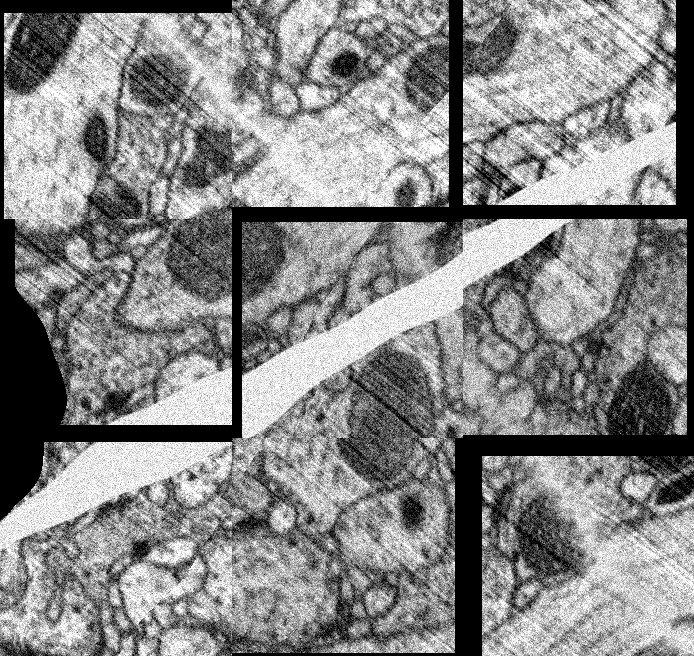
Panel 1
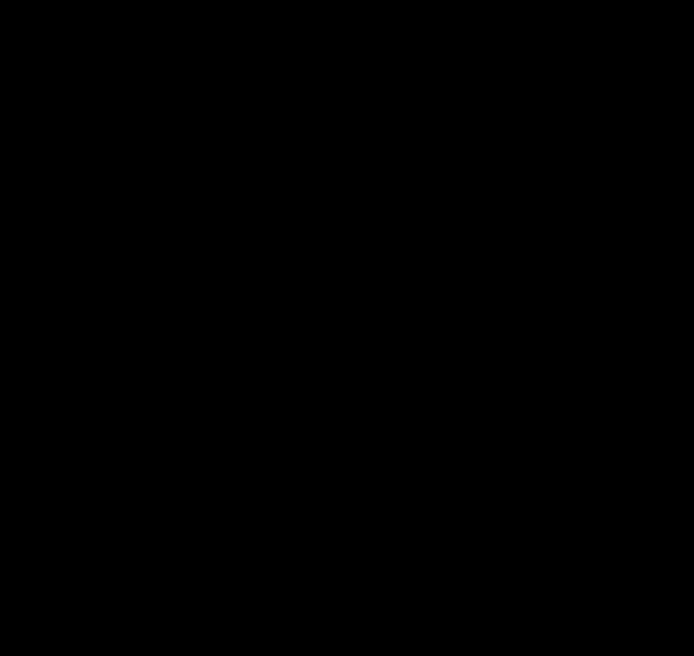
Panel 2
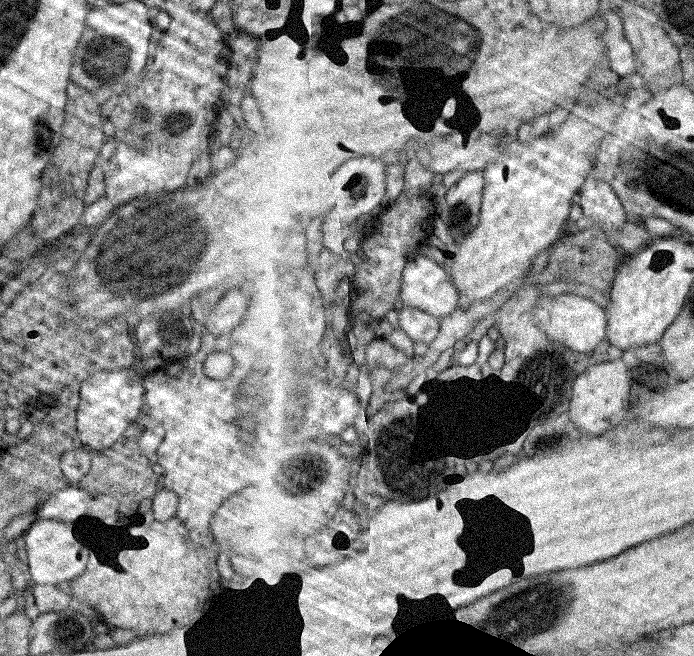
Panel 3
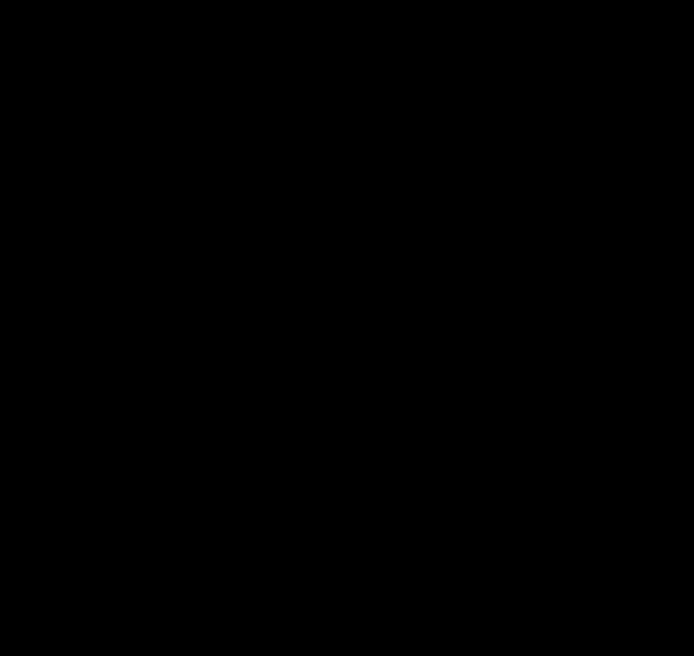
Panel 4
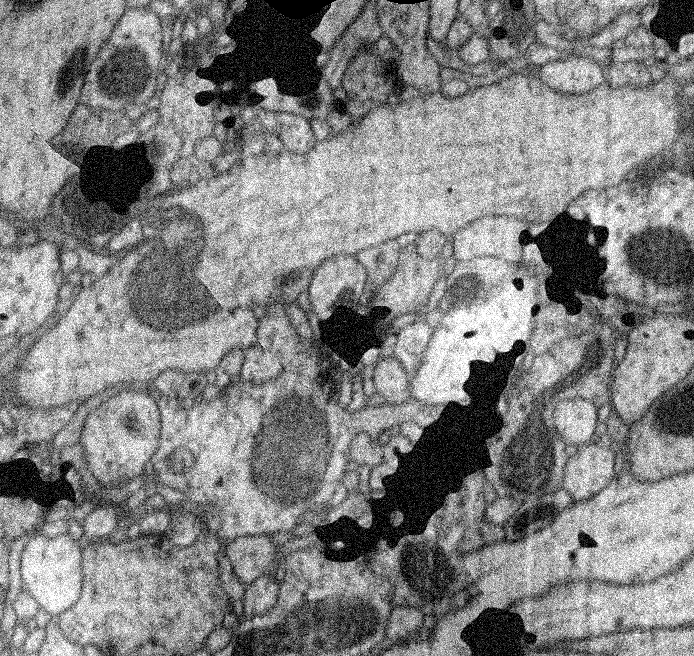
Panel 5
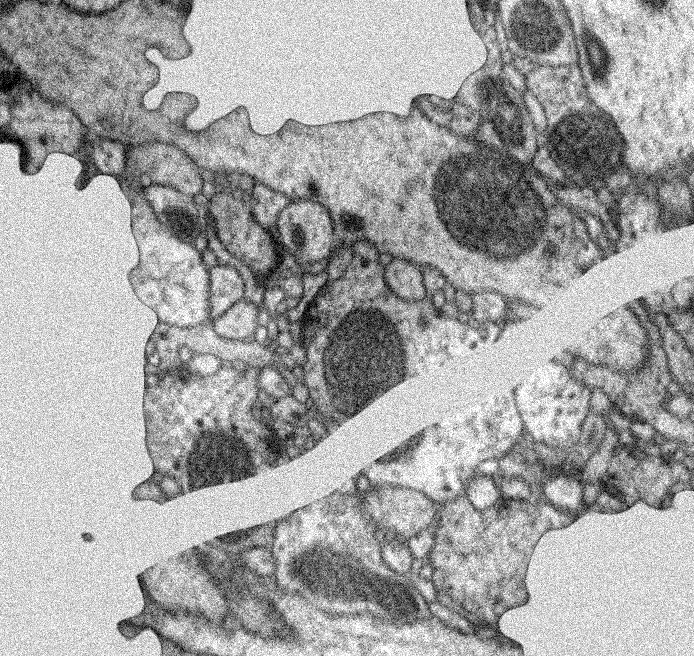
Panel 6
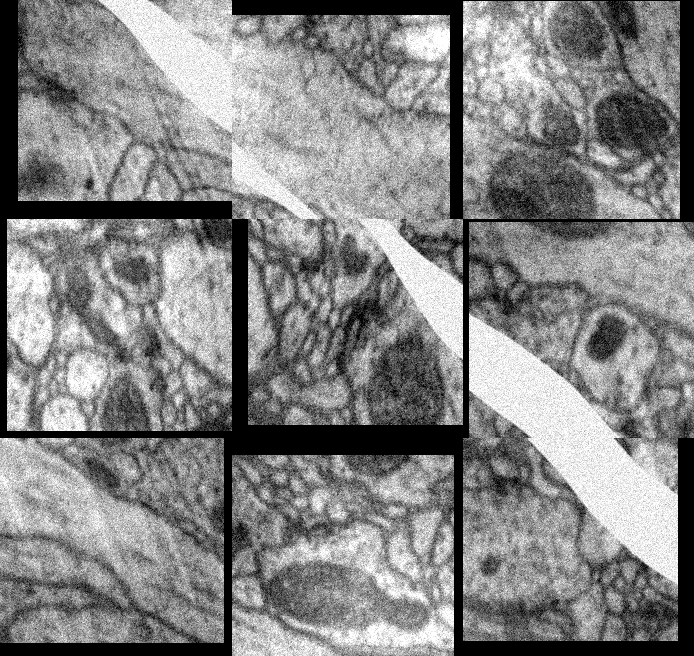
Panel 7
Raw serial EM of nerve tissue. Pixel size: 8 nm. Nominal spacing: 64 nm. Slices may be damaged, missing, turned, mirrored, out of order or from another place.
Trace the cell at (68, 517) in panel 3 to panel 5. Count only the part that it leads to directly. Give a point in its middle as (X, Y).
(103, 522)

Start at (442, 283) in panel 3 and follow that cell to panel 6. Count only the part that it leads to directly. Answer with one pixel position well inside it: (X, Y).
(226, 288)

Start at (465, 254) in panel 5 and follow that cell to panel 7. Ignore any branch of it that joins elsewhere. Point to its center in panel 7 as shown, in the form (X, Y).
(193, 169)

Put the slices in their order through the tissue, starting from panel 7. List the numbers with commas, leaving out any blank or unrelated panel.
7, 5, 6, 1, 3

